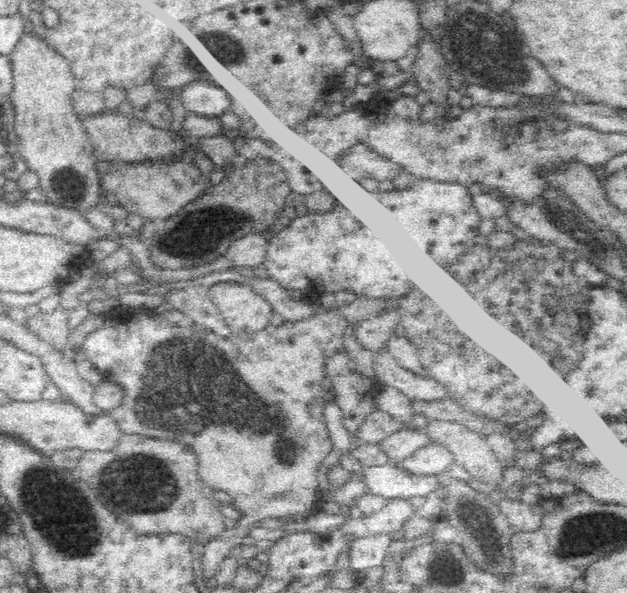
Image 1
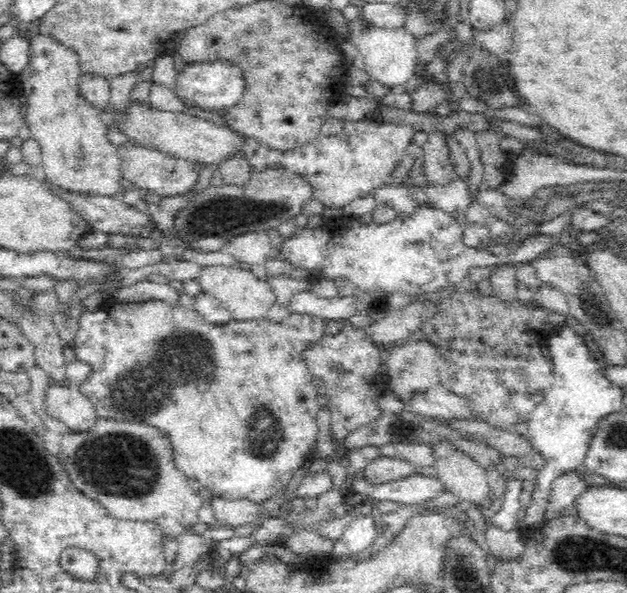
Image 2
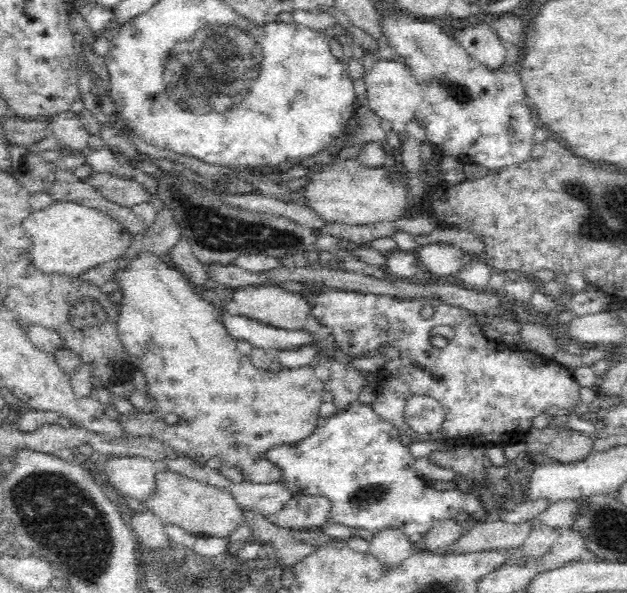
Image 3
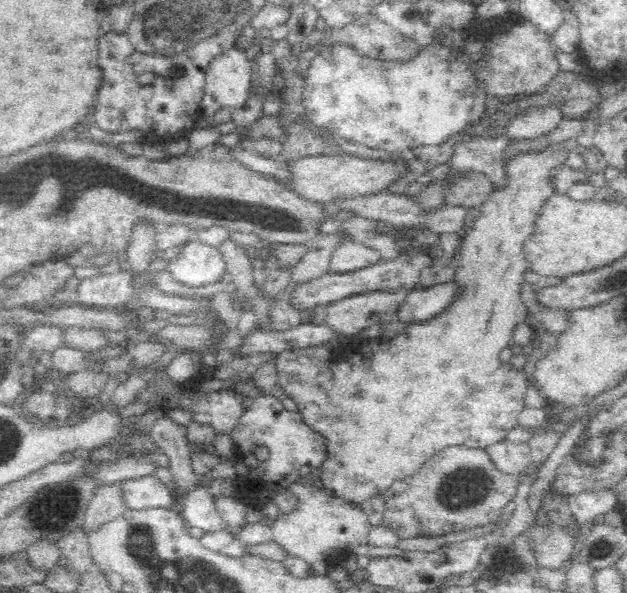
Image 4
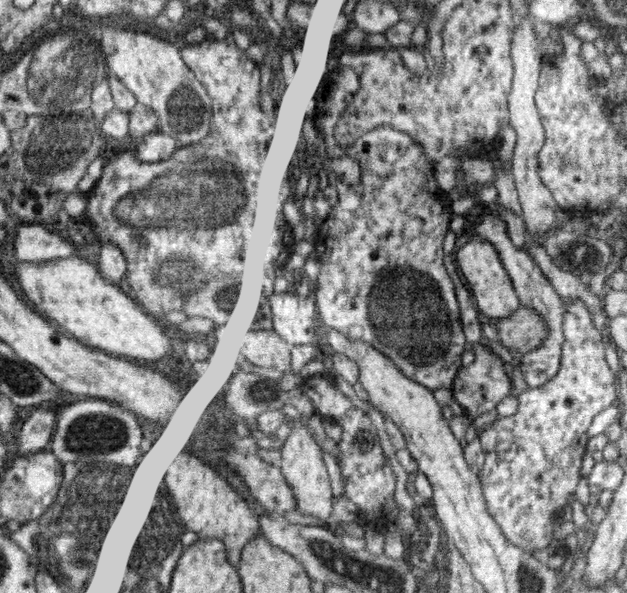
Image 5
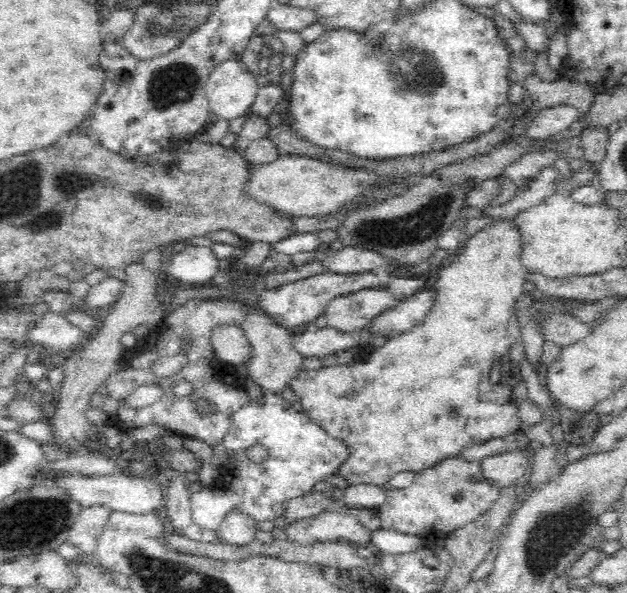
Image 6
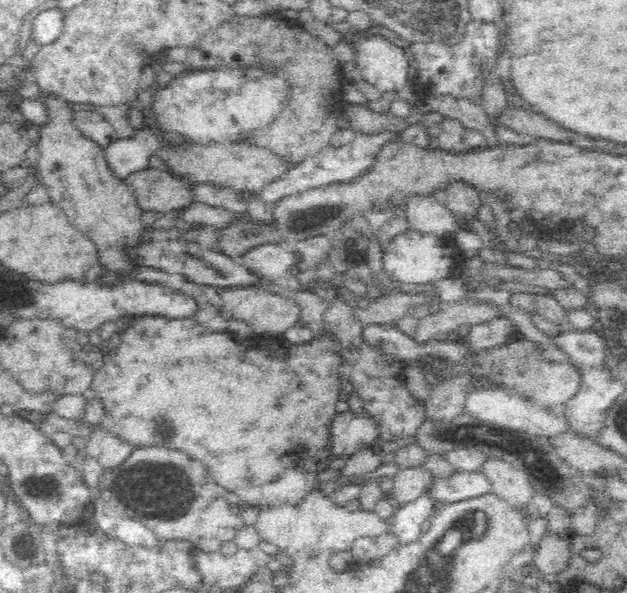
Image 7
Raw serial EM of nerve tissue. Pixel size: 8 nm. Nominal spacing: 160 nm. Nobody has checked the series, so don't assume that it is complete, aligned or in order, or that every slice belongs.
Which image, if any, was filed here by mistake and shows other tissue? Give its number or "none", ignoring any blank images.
5

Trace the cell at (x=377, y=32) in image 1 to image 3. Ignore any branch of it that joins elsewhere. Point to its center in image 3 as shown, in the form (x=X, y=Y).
(x=394, y=94)

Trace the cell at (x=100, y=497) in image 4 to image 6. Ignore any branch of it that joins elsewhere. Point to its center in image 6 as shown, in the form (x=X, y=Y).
(x=91, y=520)

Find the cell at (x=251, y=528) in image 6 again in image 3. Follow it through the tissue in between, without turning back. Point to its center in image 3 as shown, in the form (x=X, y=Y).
(x=391, y=545)

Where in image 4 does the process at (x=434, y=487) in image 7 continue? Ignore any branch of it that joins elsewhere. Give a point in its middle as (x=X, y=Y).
(x=148, y=492)

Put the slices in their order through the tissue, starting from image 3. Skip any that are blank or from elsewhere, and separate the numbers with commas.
3, 6, 4, 7, 2, 1

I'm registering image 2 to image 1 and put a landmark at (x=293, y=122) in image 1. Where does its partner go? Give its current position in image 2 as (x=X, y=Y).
(x=289, y=129)

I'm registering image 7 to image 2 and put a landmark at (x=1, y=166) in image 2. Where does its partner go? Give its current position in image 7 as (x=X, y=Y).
(x=10, y=200)

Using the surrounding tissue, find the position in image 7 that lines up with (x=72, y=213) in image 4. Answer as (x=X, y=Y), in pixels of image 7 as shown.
(x=543, y=201)

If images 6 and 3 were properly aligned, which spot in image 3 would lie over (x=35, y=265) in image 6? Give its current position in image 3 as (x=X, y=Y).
(x=591, y=265)

